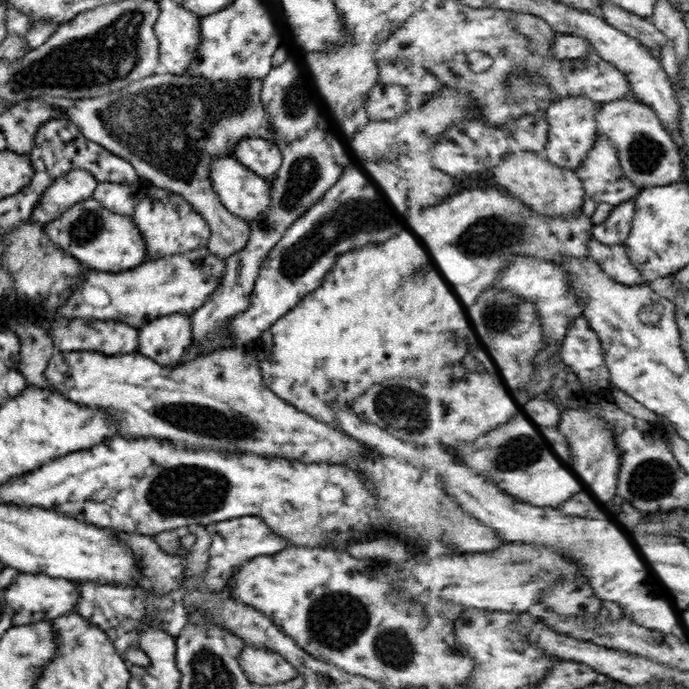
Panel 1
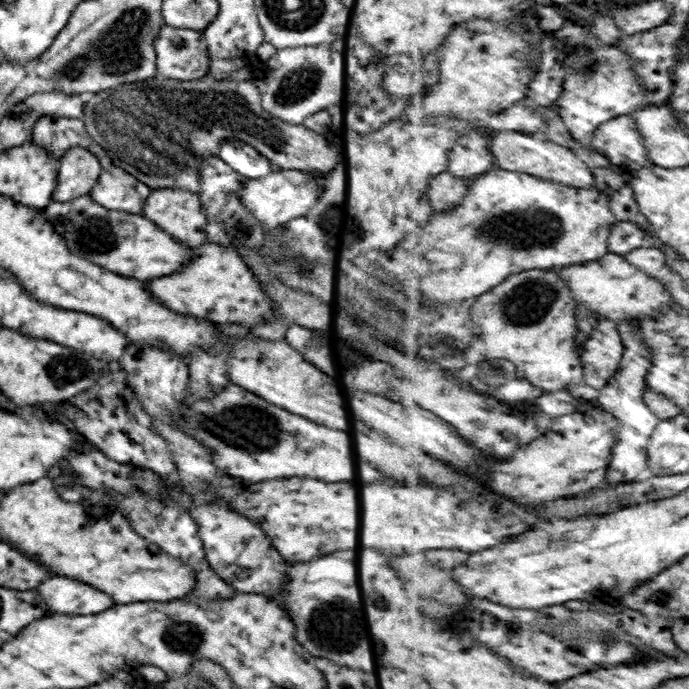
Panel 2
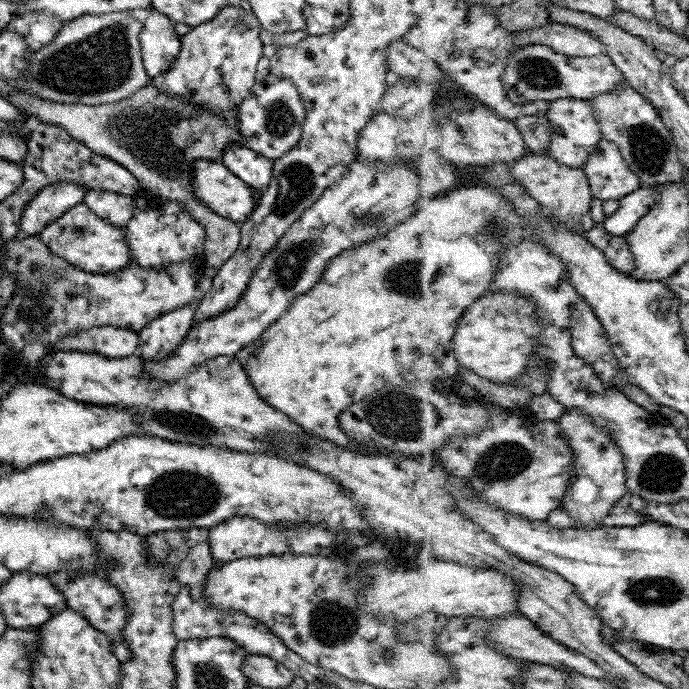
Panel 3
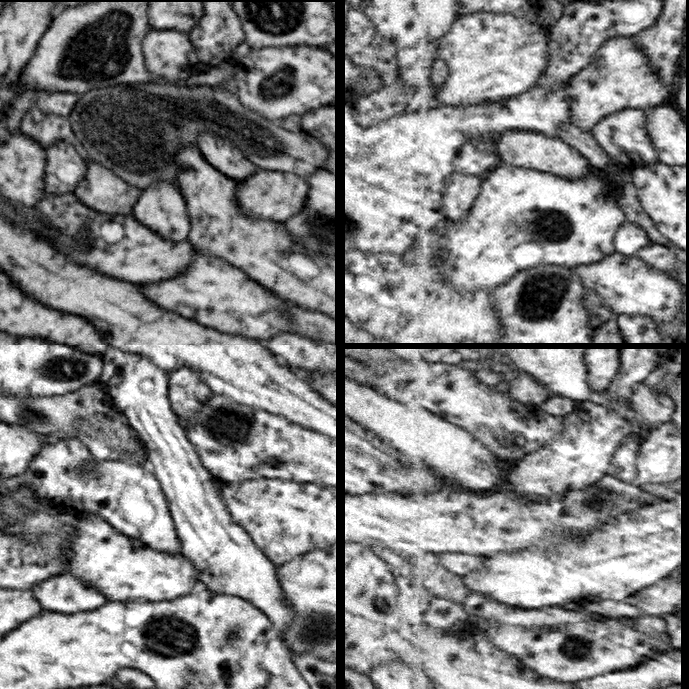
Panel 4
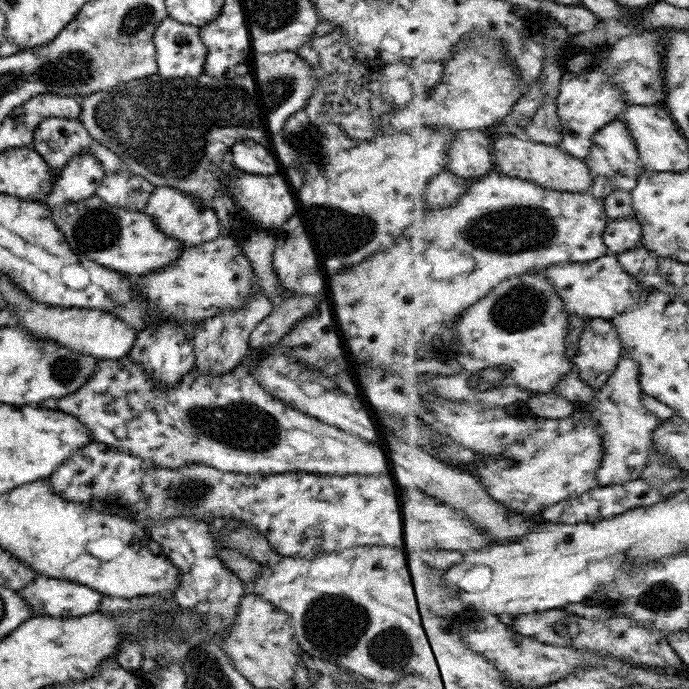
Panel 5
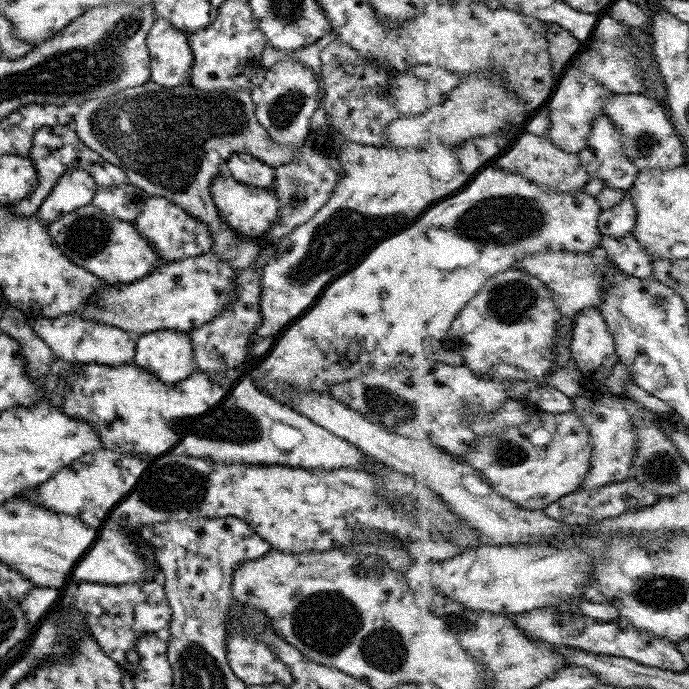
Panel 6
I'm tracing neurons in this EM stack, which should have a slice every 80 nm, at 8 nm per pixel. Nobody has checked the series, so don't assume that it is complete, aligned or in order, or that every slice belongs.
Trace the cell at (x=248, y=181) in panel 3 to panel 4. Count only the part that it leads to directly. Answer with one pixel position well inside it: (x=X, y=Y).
(x=220, y=154)

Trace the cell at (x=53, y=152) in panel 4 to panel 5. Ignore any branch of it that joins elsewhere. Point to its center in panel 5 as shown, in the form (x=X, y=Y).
(x=79, y=179)

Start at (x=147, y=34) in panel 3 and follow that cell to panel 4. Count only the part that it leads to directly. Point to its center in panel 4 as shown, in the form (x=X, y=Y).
(x=168, y=55)

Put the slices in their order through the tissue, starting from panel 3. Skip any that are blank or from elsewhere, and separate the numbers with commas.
3, 1, 6, 5, 2, 4

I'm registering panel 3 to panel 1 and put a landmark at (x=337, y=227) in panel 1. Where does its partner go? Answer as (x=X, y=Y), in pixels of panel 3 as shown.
(x=328, y=233)

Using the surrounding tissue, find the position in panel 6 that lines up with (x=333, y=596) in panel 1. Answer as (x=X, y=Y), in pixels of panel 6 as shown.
(x=324, y=597)

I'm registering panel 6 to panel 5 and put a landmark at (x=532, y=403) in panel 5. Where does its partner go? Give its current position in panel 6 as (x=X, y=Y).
(x=535, y=396)

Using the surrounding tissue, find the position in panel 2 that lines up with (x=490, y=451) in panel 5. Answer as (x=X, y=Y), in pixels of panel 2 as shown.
(x=491, y=448)

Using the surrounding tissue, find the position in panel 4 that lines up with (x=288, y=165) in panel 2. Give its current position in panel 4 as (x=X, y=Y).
(x=269, y=167)

